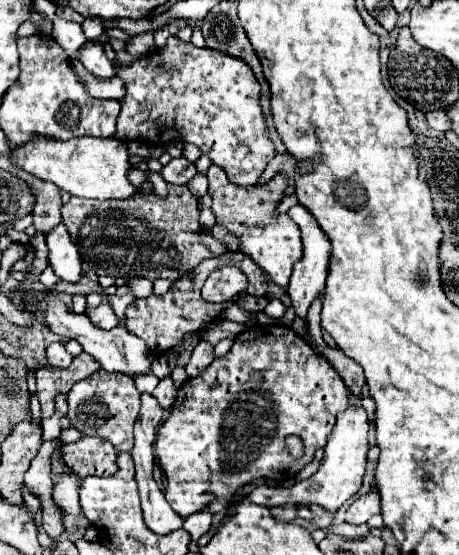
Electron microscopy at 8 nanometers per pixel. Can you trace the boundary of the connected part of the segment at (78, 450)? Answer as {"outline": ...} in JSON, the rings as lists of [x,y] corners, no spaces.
{"outline":[[[82,437],[76,443],[62,447],[64,463],[78,475],[100,475],[108,477],[118,471],[116,449],[102,437]]]}

